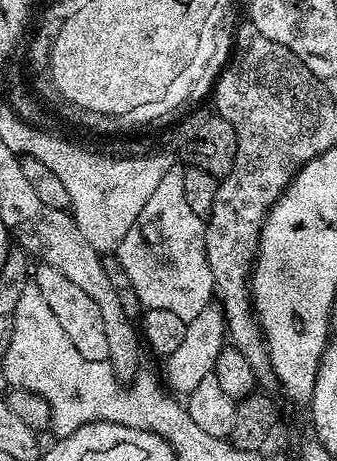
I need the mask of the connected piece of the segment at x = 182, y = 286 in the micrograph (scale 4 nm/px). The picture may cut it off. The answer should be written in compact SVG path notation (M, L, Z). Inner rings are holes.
M168 169L150 200L146 200L142 212L138 212L138 220L130 224L130 232L122 236L114 258L127 289L136 293L141 307L166 308L166 312L174 312L174 316L187 323L213 305L214 287L210 264L206 260L205 219L191 210L184 183L183 169Z

